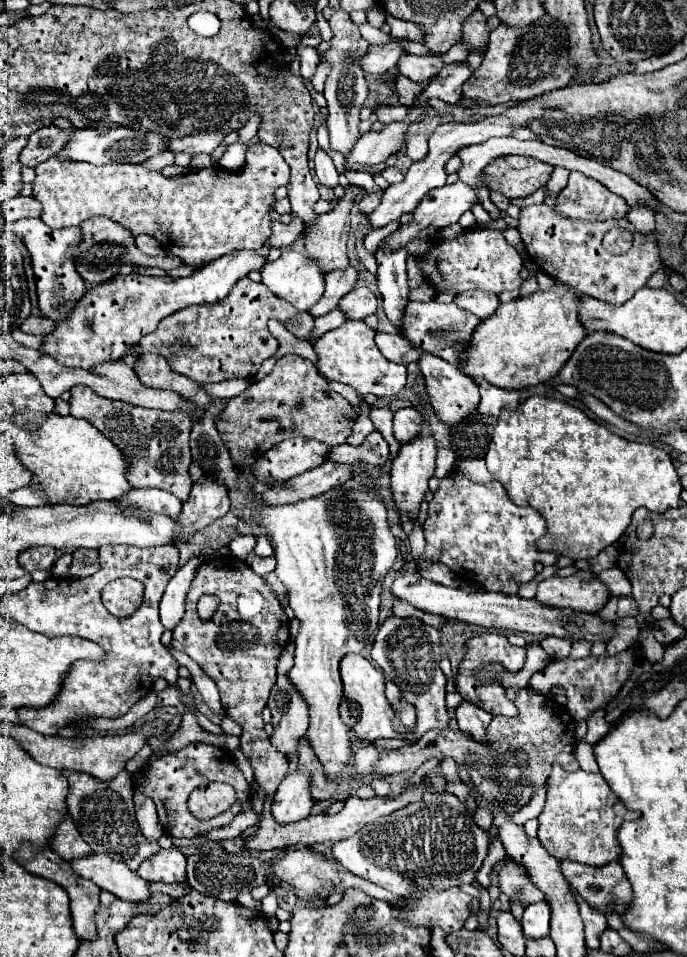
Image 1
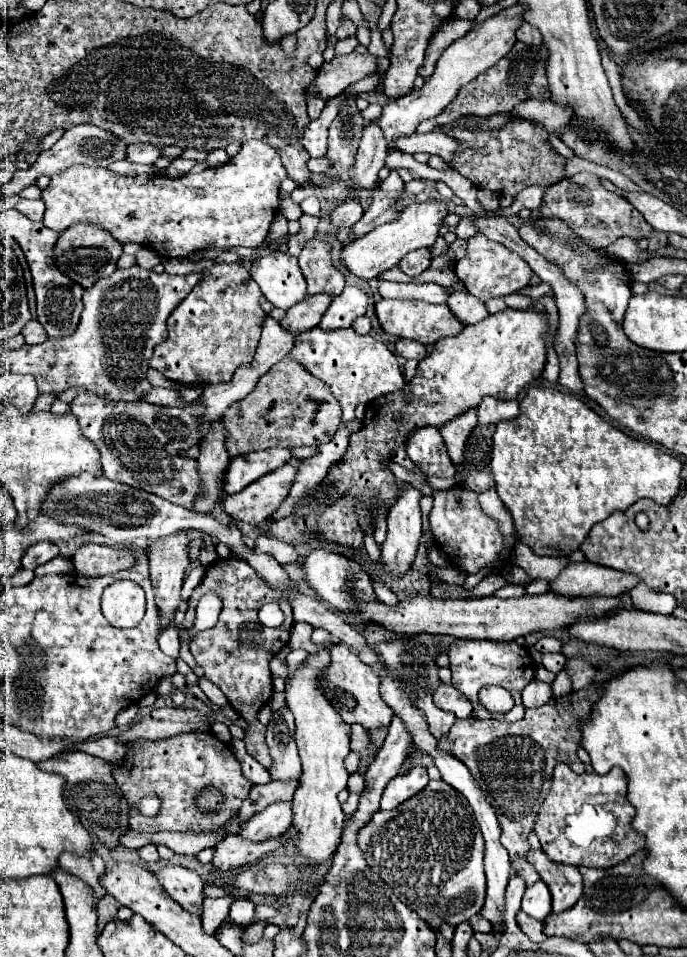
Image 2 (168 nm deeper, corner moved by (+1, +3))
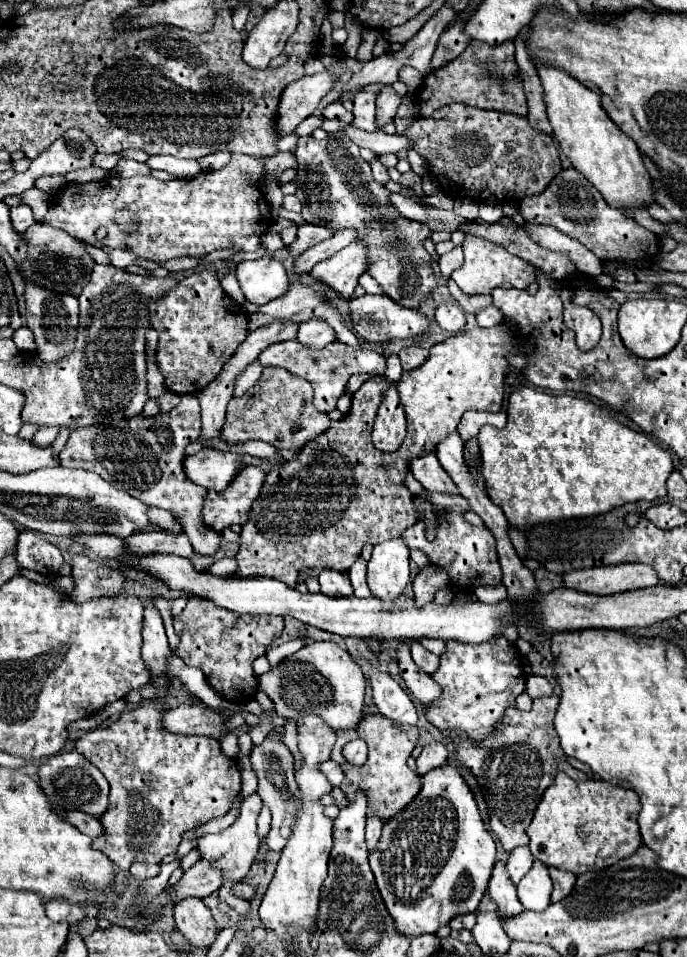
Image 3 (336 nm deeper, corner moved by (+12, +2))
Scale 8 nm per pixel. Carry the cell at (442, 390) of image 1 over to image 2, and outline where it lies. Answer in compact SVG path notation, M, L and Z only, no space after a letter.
M469 408L467 412L459 414L459 418L453 418L439 428L441 436L445 440L447 452L455 466L459 466L463 462L463 446L475 424L477 424L477 408Z

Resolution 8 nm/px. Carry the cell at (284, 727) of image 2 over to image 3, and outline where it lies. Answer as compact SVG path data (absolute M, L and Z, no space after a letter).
M270 739L254 747L250 759L254 771L258 773L258 795L272 813L272 825L266 843L272 851L280 853L282 847L286 845L286 839L290 837L290 827L294 825L294 811L298 811L298 783L294 779L294 759L282 741L270 741Z

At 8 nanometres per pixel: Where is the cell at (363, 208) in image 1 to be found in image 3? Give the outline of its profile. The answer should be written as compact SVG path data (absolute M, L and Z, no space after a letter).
M304 223L298 227L298 233L296 233L296 241L292 245L288 245L288 251L292 257L298 257L302 255L306 249L318 245L320 241L324 239L330 239L332 231L324 225L310 225L310 223Z

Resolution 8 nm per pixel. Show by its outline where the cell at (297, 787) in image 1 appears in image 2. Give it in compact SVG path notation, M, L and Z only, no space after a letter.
M277 802L255 814L241 826L241 836L253 842L261 842L287 832L293 824L291 802Z

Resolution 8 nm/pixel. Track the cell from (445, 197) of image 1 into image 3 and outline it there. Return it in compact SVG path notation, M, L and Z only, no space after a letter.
M350 243L330 259L314 265L310 275L328 285L334 293L338 293L342 299L350 299L354 293L354 287L358 285L358 277L366 271L368 263L368 247L364 243Z

